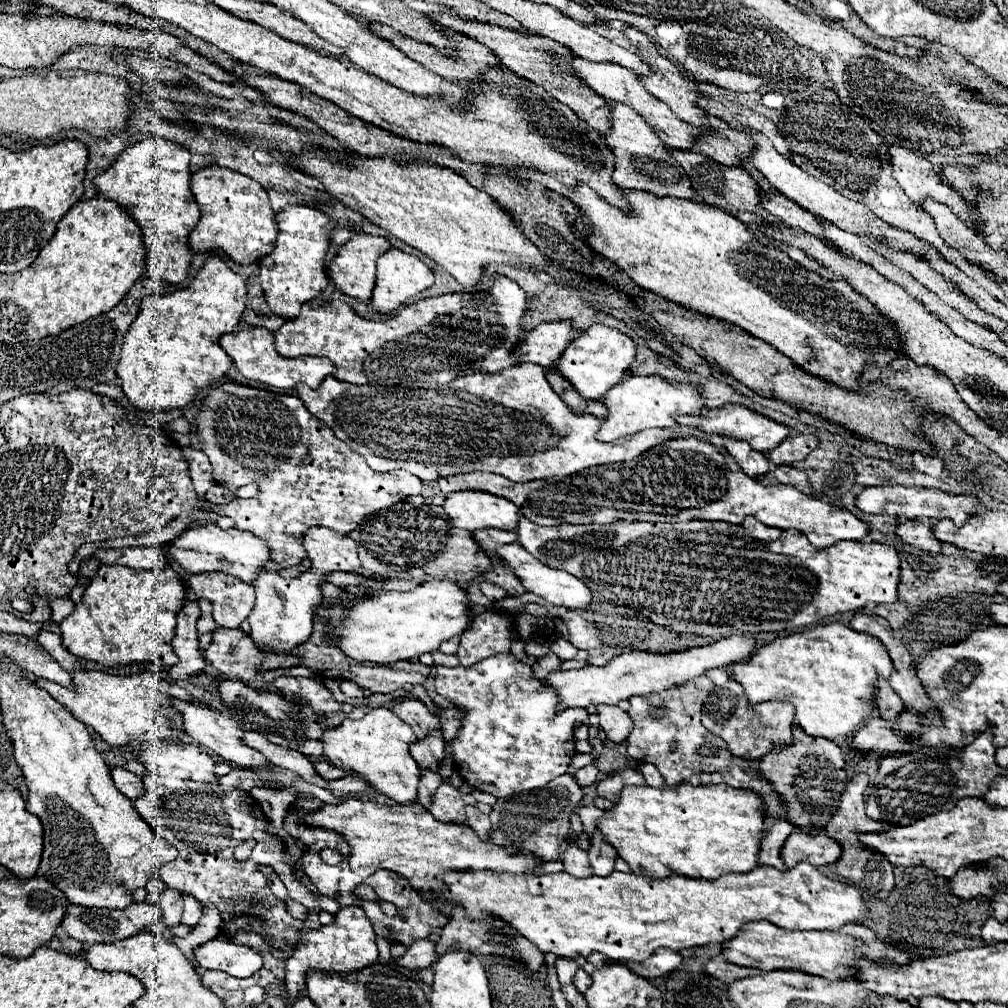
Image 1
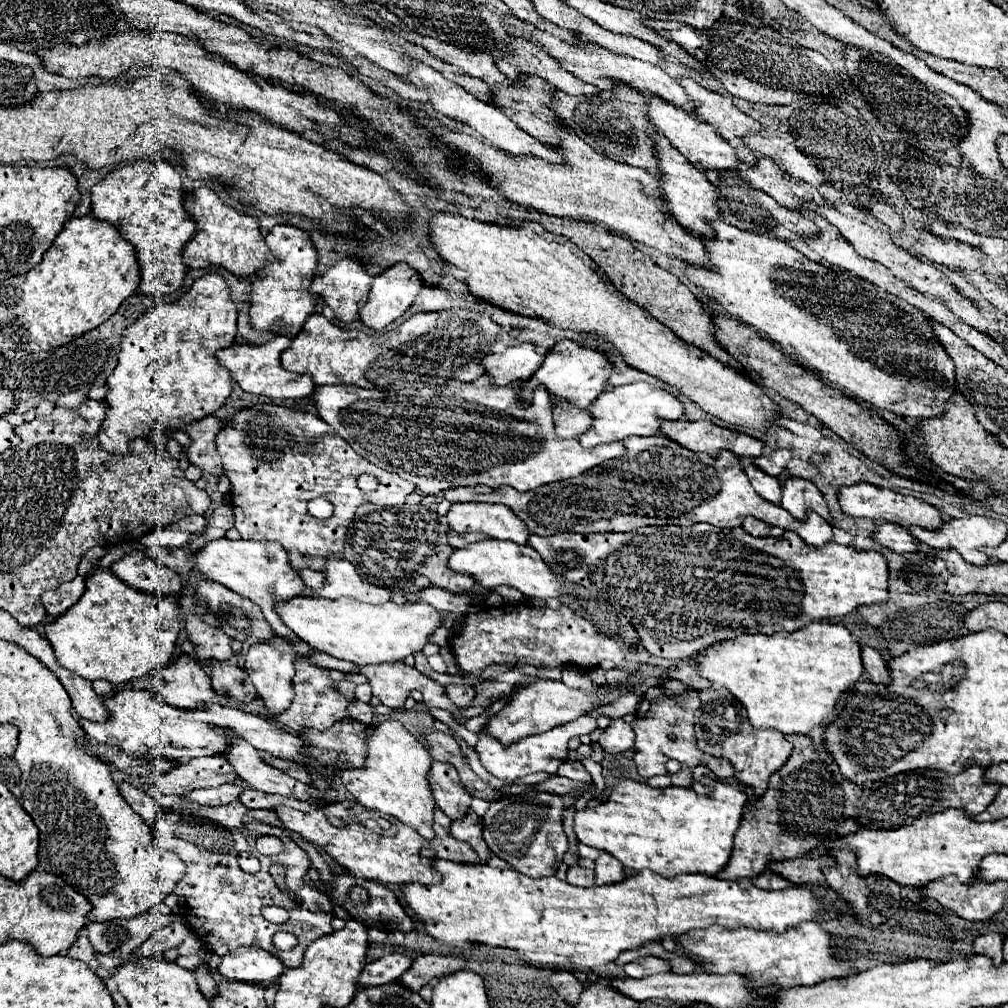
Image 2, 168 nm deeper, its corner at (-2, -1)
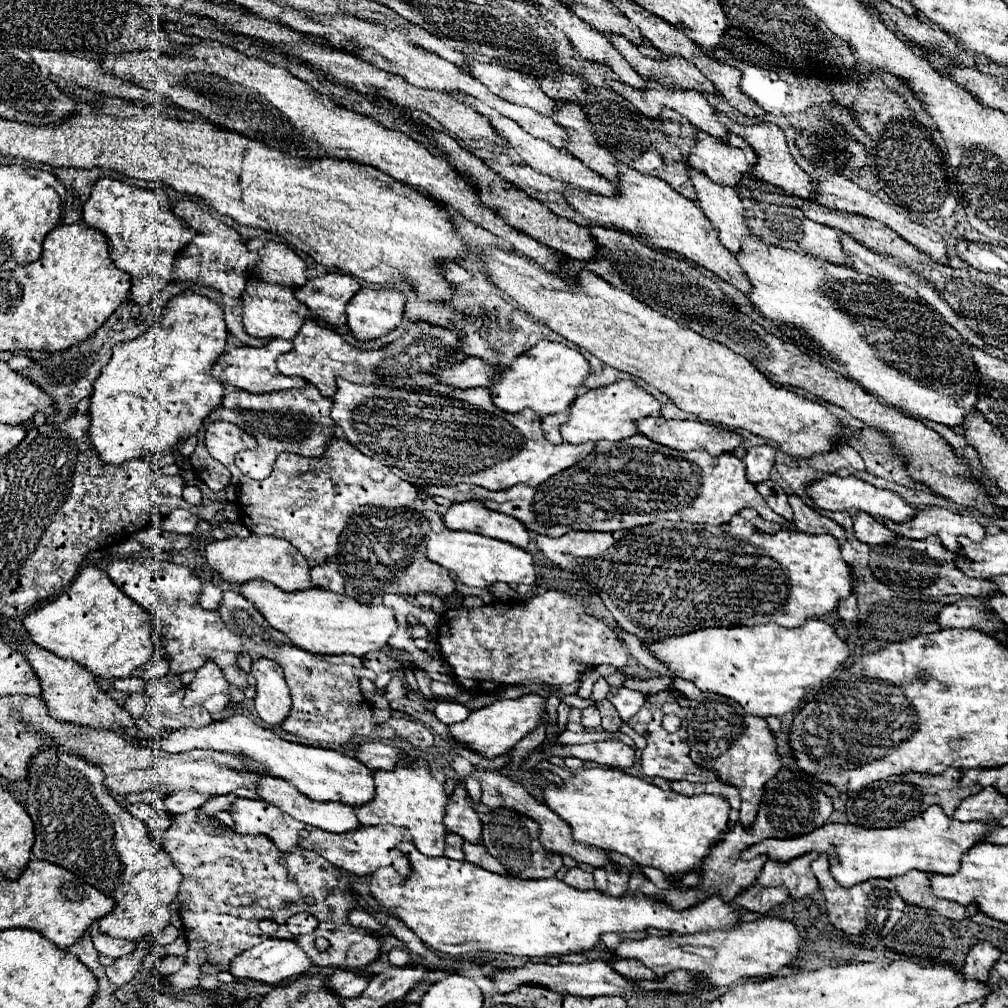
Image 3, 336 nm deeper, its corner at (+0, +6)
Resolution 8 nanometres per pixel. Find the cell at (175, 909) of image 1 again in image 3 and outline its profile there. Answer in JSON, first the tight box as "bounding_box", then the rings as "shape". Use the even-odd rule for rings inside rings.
{"bounding_box":[106,948,148,990],"shape":[[[136,948],[136,952],[122,956],[120,960],[114,960],[114,964],[106,966],[106,976],[108,976],[110,984],[118,990],[126,982],[130,982],[140,972],[140,964],[146,954],[148,954],[146,948]]]}

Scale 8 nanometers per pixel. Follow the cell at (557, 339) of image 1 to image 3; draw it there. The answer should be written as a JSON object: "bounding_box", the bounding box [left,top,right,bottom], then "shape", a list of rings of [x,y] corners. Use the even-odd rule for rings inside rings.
{"bounding_box":[434,358,498,388],"shape":[[[466,358],[460,364],[454,364],[452,368],[438,370],[434,376],[440,384],[452,386],[452,388],[474,388],[474,386],[484,386],[492,384],[498,368],[492,368],[484,364],[478,358]]]}

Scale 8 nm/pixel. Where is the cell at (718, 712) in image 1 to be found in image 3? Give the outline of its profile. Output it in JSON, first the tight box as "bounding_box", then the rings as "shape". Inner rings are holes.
{"bounding_box":[674,678,780,828],"shape":[[[674,678],[674,688],[690,700],[690,712],[686,716],[690,758],[696,766],[716,772],[722,782],[738,788],[742,798],[740,824],[750,828],[764,794],[764,784],[780,770],[780,756],[776,752],[776,742],[768,730],[766,720],[746,714],[744,708],[732,700],[700,692],[692,682]]]}

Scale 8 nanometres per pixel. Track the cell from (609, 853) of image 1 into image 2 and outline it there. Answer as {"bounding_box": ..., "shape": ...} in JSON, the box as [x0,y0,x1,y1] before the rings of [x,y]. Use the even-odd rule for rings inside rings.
{"bounding_box":[596,853,624,885],"shape":[[[600,853],[600,857],[596,859],[596,885],[608,885],[608,883],[618,883],[624,879],[624,867],[622,863],[608,855],[608,853]]]}

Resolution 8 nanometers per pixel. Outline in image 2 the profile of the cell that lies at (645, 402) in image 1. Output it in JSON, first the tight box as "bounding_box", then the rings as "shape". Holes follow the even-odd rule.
{"bounding_box":[580,383,684,449],"shape":[[[630,383],[606,389],[588,409],[594,415],[594,423],[584,435],[580,435],[582,447],[588,449],[600,443],[622,441],[630,435],[658,435],[658,419],[680,419],[684,415],[684,403],[674,393],[648,383]]]}

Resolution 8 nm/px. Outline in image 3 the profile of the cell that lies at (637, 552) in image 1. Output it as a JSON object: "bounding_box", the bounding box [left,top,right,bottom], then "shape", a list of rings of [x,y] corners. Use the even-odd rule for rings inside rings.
{"bounding_box":[538,516,852,640],"shape":[[[734,516],[724,526],[690,522],[656,522],[618,532],[568,532],[560,538],[538,536],[538,548],[560,568],[580,574],[602,598],[618,626],[638,638],[662,640],[696,628],[710,626],[756,626],[776,622],[780,626],[800,626],[808,618],[832,612],[840,598],[852,590],[850,568],[842,560],[832,536],[812,536],[798,530],[776,534],[752,528],[742,516]]]}

